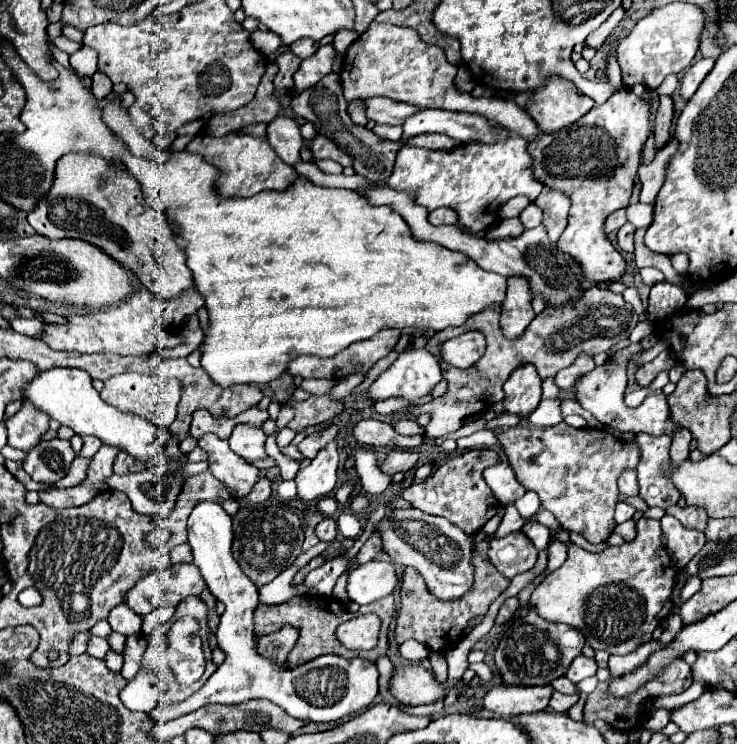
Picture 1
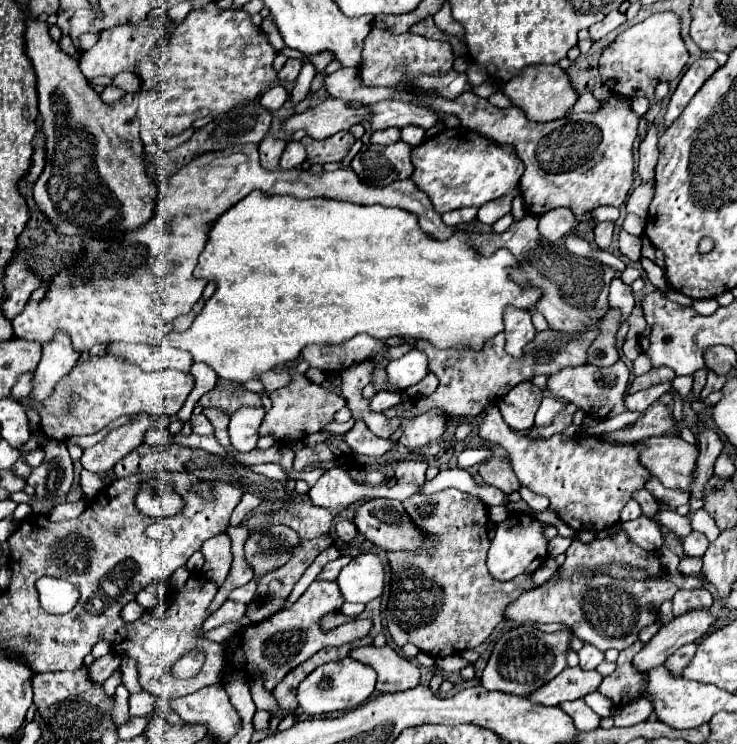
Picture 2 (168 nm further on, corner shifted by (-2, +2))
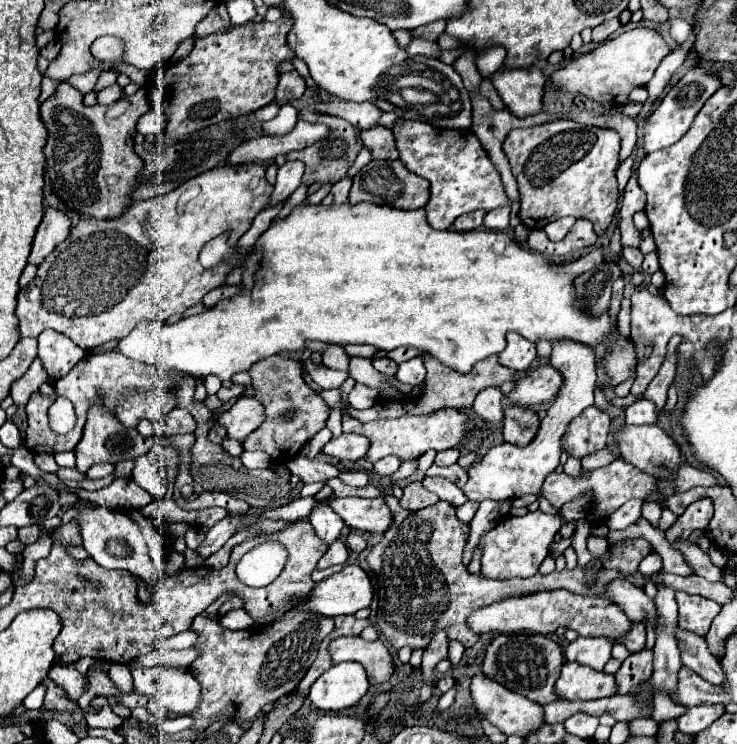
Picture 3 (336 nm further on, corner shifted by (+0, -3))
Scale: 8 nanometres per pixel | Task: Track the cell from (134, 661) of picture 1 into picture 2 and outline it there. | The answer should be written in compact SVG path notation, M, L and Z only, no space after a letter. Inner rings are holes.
M121 683L115 691L115 705L112 710L112 719L117 727L125 724L130 718L128 698L129 692L126 687Z

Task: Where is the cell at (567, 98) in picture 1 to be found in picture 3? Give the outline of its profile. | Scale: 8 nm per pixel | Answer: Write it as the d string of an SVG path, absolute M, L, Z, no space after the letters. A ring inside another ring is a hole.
M528 67L528 69L500 69L492 77L492 85L506 103L506 107L512 111L516 117L528 117L528 115L538 115L544 111L544 85L546 85L546 75L540 67Z

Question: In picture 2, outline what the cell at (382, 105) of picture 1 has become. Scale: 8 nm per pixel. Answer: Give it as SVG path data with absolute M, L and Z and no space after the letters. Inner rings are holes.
M328 98L320 102L314 108L308 108L302 114L294 114L288 120L284 120L284 132L294 134L296 130L304 130L306 136L324 140L340 130L348 130L354 124L360 124L368 120L368 110L364 106L350 108L348 102Z

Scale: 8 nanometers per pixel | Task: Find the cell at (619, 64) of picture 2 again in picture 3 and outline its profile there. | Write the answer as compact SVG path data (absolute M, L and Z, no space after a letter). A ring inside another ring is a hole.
M636 27L632 31L626 31L614 39L598 45L594 51L582 55L580 59L566 63L550 79L560 89L566 89L572 93L580 91L598 103L626 105L630 91L636 87L646 87L654 75L654 69L660 65L660 61L668 53L670 53L670 47L666 45L664 37L656 29Z

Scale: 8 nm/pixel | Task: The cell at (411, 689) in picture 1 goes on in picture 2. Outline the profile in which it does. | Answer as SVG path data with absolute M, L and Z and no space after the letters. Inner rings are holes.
M360 646L350 652L350 658L360 660L376 670L378 674L376 690L384 694L416 688L420 684L420 668L414 662L402 658L390 646L384 646L384 648Z

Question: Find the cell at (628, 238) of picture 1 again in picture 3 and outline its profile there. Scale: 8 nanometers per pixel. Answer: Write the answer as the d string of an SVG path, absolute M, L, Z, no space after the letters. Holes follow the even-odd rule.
M624 247L624 249L622 249L622 257L624 257L634 269L640 269L640 267L642 267L644 255L640 253L640 249L636 249L636 247Z

